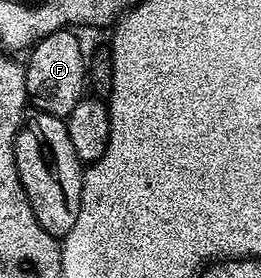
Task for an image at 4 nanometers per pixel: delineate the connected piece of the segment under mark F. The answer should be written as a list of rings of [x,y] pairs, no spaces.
[[[71,29],[50,32],[41,42],[31,47],[24,66],[28,101],[36,110],[67,119],[86,94],[86,50],[80,47]]]

